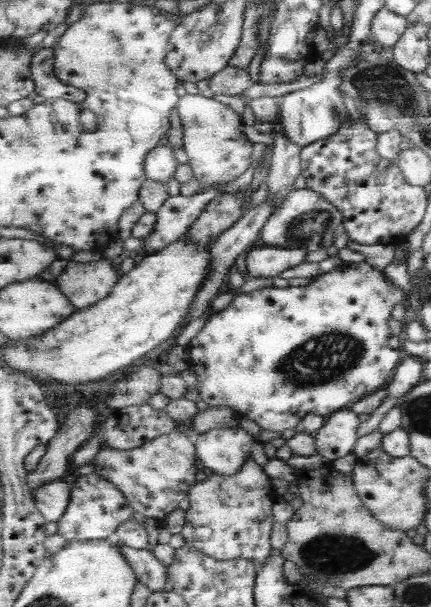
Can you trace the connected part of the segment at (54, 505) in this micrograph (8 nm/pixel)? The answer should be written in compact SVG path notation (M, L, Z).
M63 480L49 481L49 484L36 488L33 495L37 509L47 522L59 523L68 510L72 497L72 484Z

